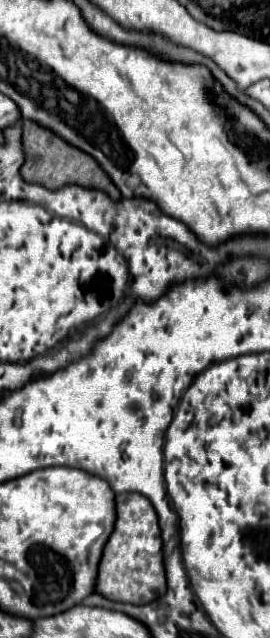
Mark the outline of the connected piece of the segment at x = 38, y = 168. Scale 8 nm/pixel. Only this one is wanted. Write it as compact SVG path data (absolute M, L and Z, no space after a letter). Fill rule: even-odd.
M23 120L23 146L25 146L25 156L27 156L25 164L21 166L23 180L45 186L49 190L59 190L67 184L77 184L77 186L85 186L91 190L101 190L111 200L117 200L117 202L121 200L121 192L115 188L111 178L103 172L103 168L89 154L73 148L71 144L67 144L65 140L61 140L59 136L41 128L39 124L31 120ZM89 170L91 170L91 176L89 176Z

